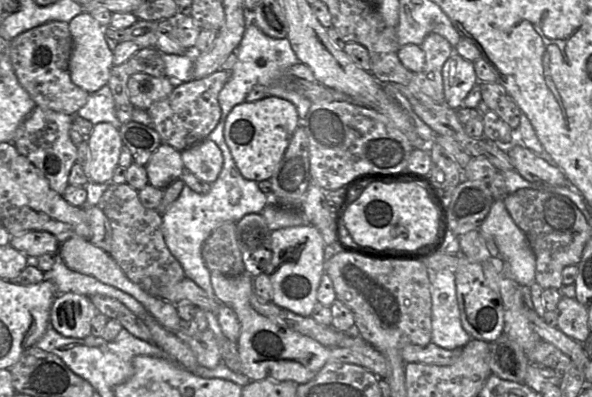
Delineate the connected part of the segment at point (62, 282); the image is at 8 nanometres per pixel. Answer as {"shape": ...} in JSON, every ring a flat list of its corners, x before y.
{"shape":[[59,252,56,253,55,264,52,269,44,273,45,279,51,280,55,284,57,295,71,292,85,296,108,296,120,301,140,319,152,316,131,295,114,286,105,284,90,275,82,274,68,268]]}

